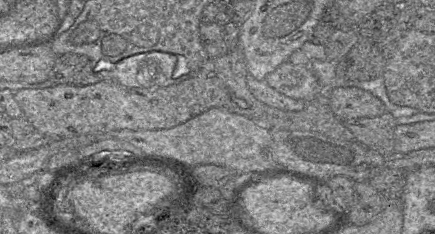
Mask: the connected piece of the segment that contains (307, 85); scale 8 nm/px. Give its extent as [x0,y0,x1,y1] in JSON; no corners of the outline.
[265,61,321,103]

